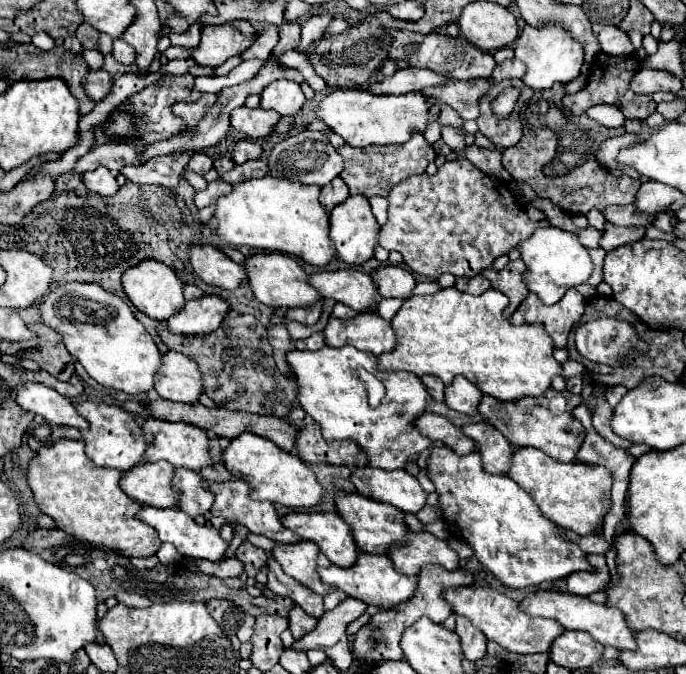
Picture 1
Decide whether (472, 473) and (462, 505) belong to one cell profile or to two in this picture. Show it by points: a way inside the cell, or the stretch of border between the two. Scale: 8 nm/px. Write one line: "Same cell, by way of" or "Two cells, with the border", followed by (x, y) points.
Same cell, by way of (460, 482)

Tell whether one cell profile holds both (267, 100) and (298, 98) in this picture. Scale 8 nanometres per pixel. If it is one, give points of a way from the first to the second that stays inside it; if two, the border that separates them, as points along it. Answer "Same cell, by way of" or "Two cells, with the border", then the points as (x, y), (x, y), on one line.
Same cell, by way of (289, 104)

